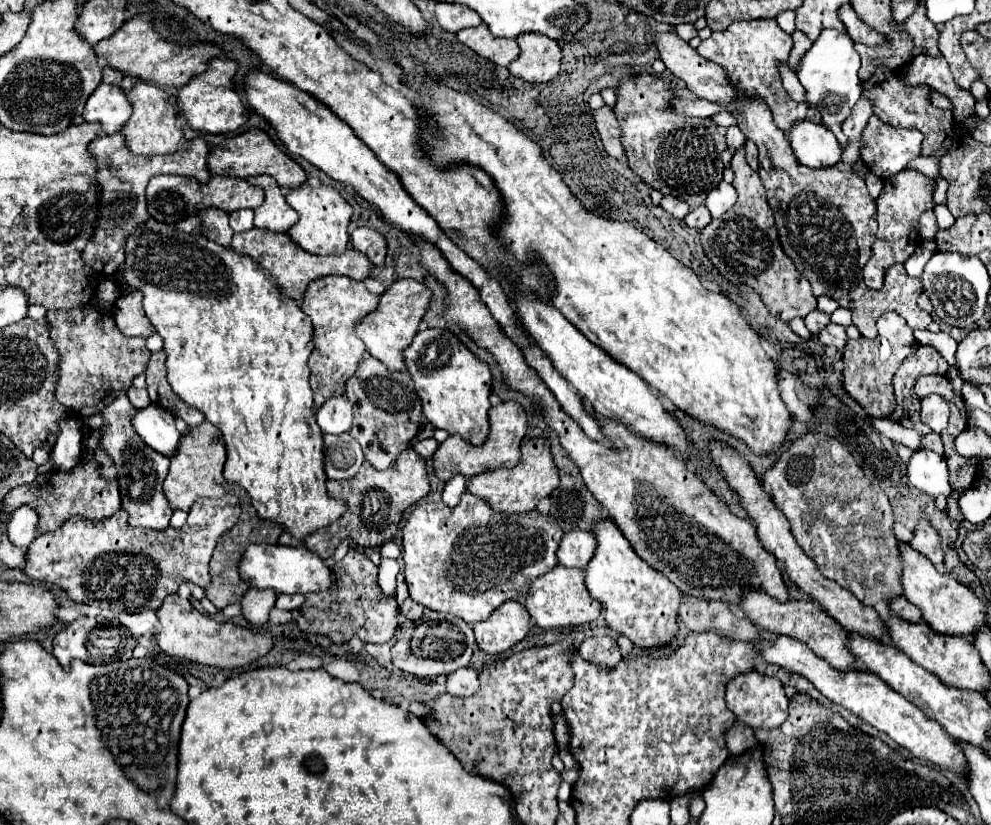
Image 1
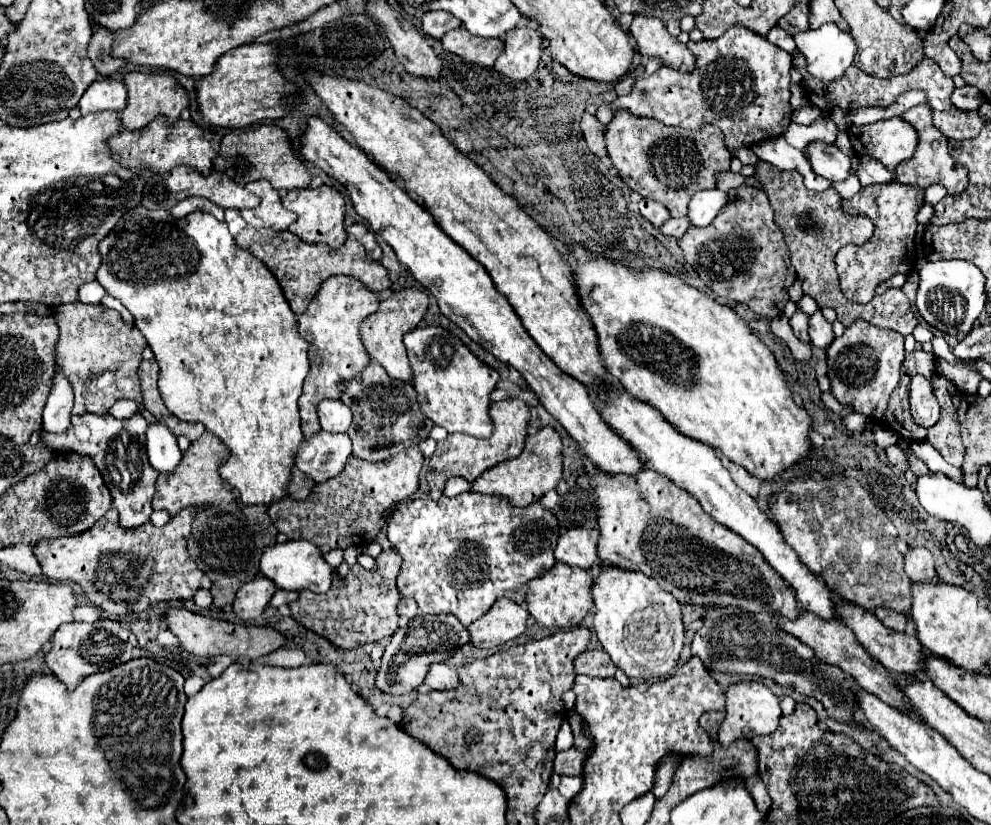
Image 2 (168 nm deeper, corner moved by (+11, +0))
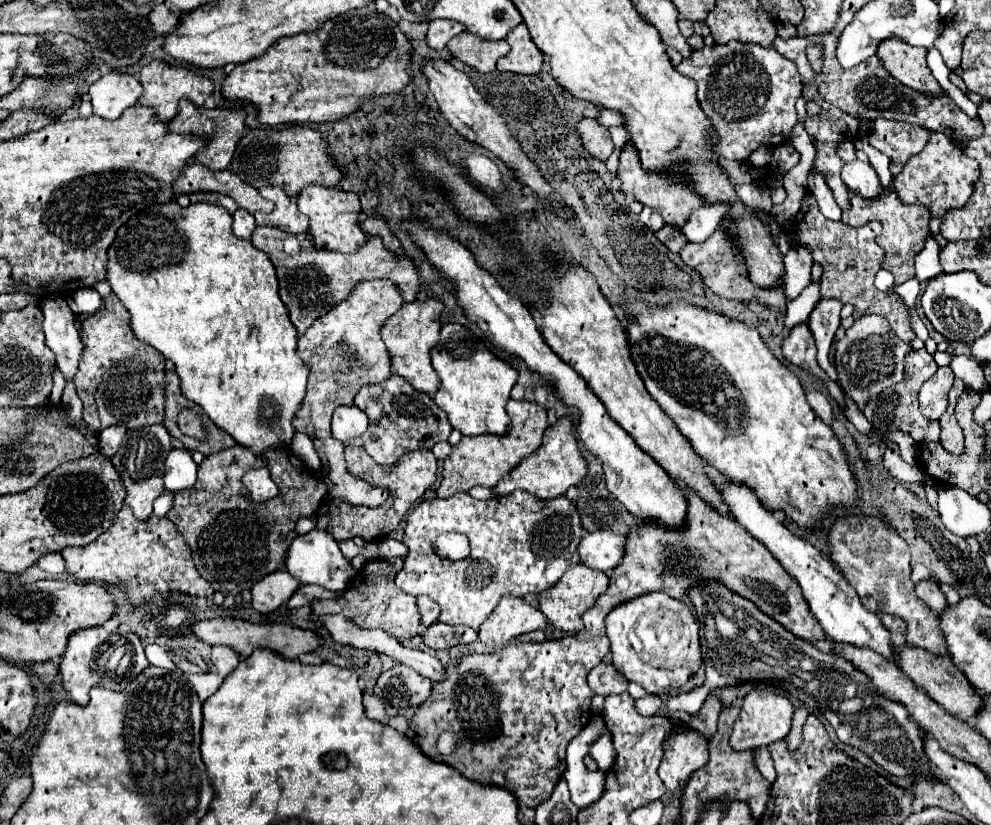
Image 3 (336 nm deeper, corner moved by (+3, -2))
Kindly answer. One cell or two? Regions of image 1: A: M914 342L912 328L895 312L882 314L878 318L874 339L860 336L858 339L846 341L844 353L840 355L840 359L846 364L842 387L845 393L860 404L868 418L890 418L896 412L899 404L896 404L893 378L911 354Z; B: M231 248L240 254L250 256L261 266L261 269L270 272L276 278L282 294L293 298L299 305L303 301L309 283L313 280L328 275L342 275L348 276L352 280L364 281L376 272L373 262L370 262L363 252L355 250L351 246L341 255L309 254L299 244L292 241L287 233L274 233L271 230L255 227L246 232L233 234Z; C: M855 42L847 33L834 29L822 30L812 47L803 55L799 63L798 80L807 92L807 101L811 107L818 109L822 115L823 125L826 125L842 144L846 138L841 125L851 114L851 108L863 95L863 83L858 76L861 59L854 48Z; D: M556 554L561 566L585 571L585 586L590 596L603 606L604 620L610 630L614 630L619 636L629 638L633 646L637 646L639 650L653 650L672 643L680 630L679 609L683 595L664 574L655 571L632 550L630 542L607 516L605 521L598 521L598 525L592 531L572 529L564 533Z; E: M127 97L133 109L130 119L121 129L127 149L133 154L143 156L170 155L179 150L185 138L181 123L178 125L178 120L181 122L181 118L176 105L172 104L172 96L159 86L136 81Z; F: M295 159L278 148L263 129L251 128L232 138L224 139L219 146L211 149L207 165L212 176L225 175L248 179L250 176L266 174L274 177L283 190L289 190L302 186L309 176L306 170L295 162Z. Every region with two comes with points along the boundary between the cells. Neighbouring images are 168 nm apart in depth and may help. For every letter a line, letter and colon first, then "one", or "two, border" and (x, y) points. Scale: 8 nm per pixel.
A: one
B: one
C: one
D: two, border (592, 531), (596, 546), (587, 566), (583, 569)
E: one
F: one

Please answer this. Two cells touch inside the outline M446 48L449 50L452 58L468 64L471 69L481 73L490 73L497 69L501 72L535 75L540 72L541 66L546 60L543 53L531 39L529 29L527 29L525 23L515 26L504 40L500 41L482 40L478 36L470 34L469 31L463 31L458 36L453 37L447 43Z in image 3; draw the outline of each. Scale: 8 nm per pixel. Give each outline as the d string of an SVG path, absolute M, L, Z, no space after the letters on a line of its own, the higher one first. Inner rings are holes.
M525 23L515 26L504 39L509 43L510 51L496 62L497 70L521 75L535 75L540 72L546 59L531 39Z
M463 31L447 43L452 58L456 58L471 69L481 73L490 73L496 70L496 62L509 54L510 46L506 40L486 41L479 39L469 31Z

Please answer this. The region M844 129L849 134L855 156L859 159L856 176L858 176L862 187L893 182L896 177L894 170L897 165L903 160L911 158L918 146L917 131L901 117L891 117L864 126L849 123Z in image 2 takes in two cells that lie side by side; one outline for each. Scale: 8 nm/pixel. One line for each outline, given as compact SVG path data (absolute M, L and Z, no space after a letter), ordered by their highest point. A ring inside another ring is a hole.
M891 117L864 126L849 123L844 129L849 134L855 156L858 159L861 157L874 158L888 171L894 171L900 162L911 158L916 146L918 146L917 131L901 117Z
M861 157L858 161L859 169L856 171L856 176L858 176L862 187L871 184L884 184L895 180L895 172L884 169L874 158Z

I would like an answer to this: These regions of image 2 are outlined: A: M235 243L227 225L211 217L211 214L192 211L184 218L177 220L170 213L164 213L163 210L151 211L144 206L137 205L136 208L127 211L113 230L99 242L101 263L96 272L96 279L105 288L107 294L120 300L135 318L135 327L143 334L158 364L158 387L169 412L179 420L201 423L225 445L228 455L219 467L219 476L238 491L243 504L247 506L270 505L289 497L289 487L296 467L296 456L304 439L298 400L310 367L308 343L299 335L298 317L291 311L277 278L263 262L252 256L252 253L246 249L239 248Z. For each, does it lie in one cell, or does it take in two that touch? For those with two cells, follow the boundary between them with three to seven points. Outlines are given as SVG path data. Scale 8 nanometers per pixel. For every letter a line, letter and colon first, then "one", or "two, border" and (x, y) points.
A: one

